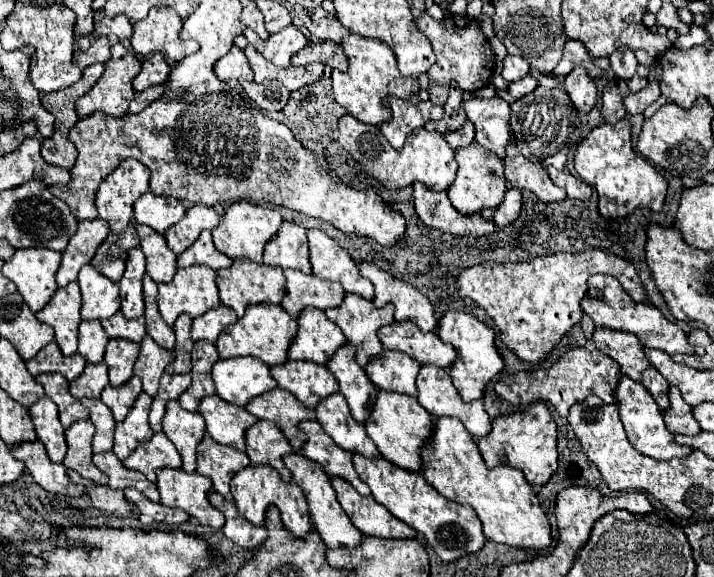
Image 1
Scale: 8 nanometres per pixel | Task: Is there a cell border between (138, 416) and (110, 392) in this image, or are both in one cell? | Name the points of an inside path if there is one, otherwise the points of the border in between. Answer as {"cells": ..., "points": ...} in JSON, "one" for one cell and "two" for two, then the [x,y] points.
{"cells":"two","points":[[117,422],[123,421],[126,418],[126,415],[128,415],[130,409],[132,409],[132,407],[134,406],[136,399],[143,392]]}

